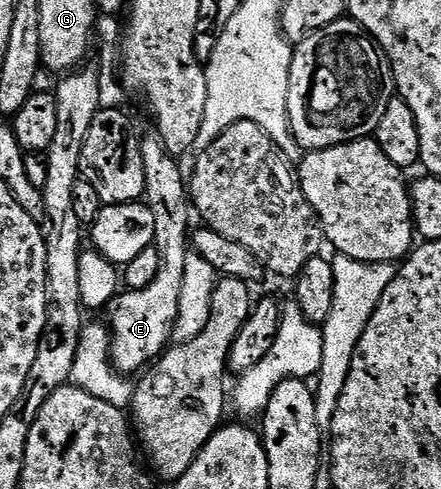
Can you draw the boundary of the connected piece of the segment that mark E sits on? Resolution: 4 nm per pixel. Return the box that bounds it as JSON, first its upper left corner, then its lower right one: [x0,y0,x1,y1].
[109,133,193,376]

